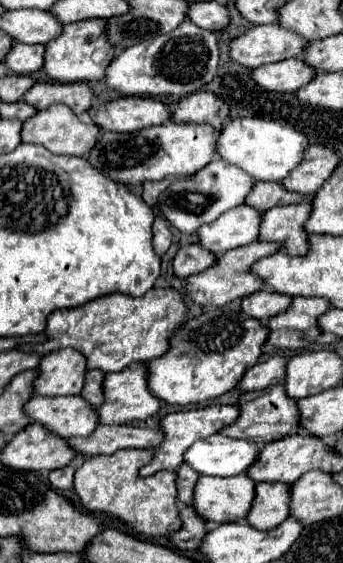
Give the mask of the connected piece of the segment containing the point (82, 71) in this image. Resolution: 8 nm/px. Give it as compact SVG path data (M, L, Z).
M86 19L80 23L64 25L64 31L60 37L46 43L46 61L44 71L62 83L74 83L74 81L100 81L104 79L104 71L108 63L114 59L116 47L108 41L106 31L106 19Z

